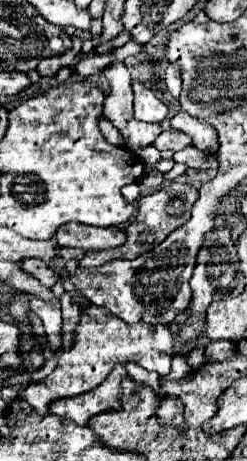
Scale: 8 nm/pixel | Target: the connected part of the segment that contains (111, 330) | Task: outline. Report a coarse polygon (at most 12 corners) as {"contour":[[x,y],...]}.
{"contour":[[90,305],[56,369],[20,397],[38,413],[98,387],[116,363],[170,373],[170,325]]}

